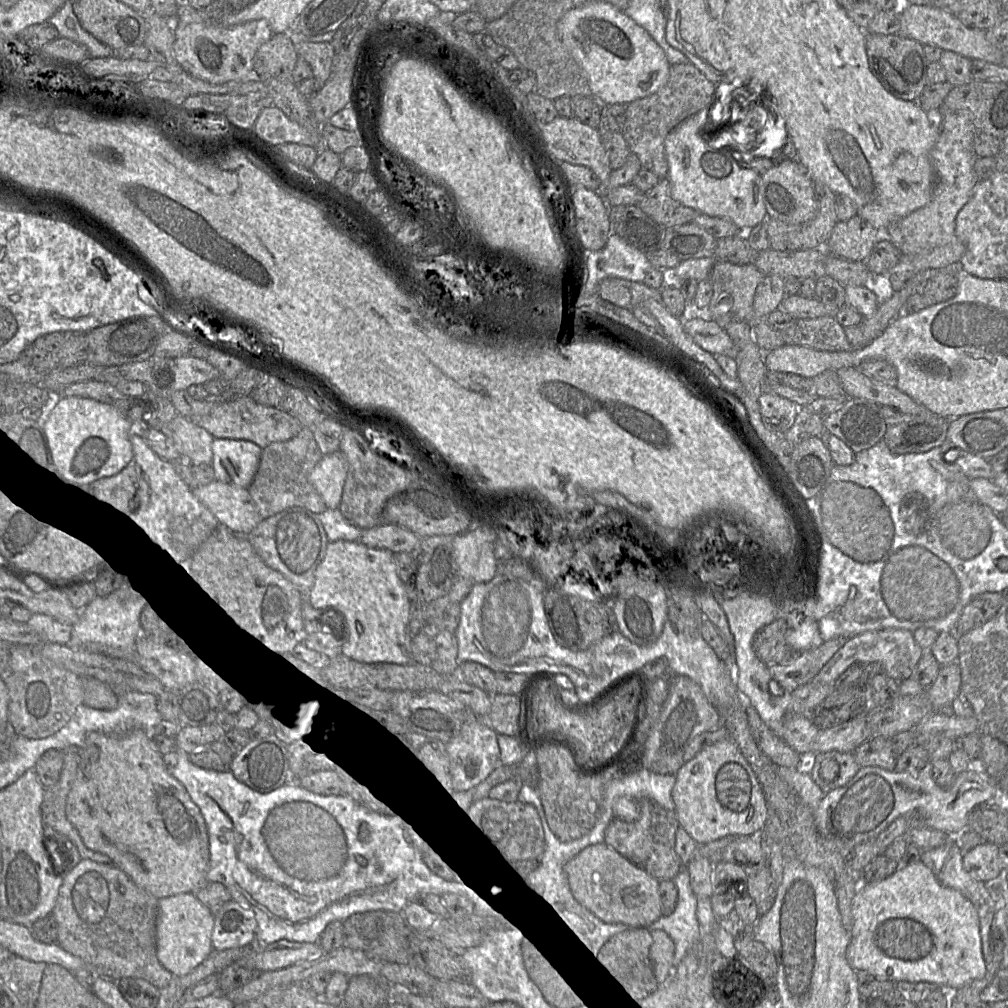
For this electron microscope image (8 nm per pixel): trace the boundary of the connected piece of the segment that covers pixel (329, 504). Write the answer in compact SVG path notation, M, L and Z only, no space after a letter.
M340 450L324 455L311 471L309 481L327 509L339 507L347 473L348 461Z

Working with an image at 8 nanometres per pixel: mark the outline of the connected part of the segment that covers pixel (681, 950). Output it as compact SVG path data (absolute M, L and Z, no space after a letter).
M686 867L673 879L678 889L678 900L674 912L662 915L647 928L663 930L675 944L674 965L687 954L689 948L701 942L702 931L696 915L698 896L693 892L691 879Z

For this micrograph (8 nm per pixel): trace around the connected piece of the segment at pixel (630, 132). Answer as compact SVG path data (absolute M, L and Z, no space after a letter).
M691 62L672 64L666 83L657 92L626 104L626 121L621 132L630 153L638 157L642 168L650 170L660 178L667 176L668 163L664 150L666 136L680 122L709 107L715 92L715 85Z

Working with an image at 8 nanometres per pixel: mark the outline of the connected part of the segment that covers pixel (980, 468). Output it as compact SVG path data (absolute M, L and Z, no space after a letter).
M947 440L940 447L944 460L957 466L969 479L993 479L994 473L988 459L959 449Z

